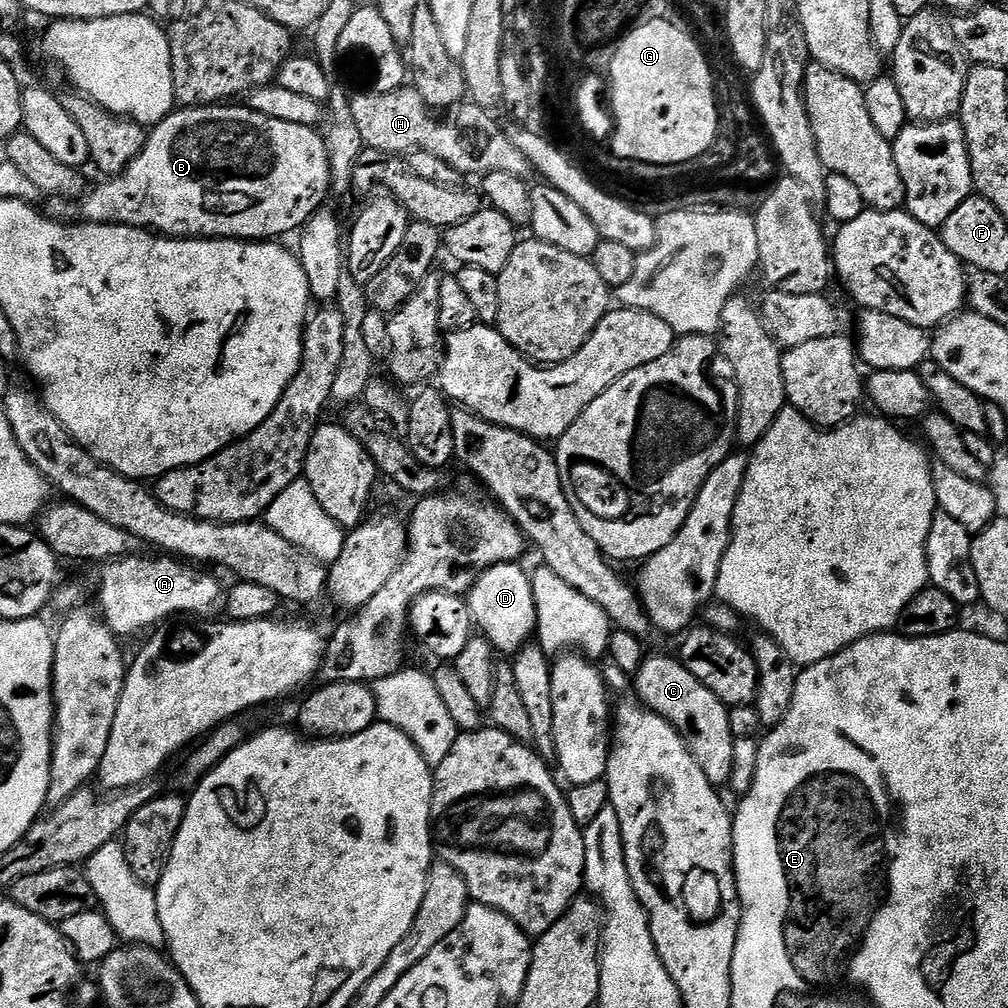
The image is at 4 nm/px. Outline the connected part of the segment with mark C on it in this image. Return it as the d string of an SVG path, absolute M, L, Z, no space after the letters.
M645 655L640 668L634 673L634 696L643 707L674 725L694 762L702 766L702 774L706 774L711 784L724 786L729 783L736 741L730 730L729 705L710 694L710 690L706 690L706 686L702 686L702 682L698 682L698 678L694 678L694 674L690 674L675 655Z

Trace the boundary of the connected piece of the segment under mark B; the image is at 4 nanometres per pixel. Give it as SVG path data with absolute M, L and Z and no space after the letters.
M205 106L203 108L185 108L173 110L162 122L158 122L147 133L147 140L141 152L118 174L105 179L96 189L85 191L79 197L81 221L90 224L121 224L130 228L151 230L165 238L223 238L225 240L250 240L253 242L272 242L284 238L287 232L295 233L319 210L330 196L331 172L330 160L324 145L324 137L316 128L298 126L294 122L278 122L278 118L266 118L253 112L247 106Z

